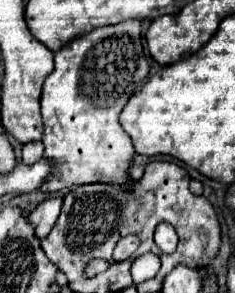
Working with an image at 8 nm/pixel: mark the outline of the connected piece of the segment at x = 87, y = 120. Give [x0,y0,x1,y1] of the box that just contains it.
[41,18,149,192]

